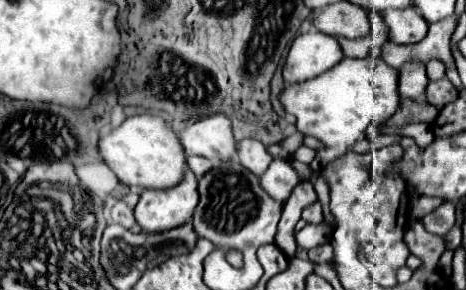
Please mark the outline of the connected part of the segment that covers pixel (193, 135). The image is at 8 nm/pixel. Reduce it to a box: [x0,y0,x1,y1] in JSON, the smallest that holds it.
[181,114,237,162]

